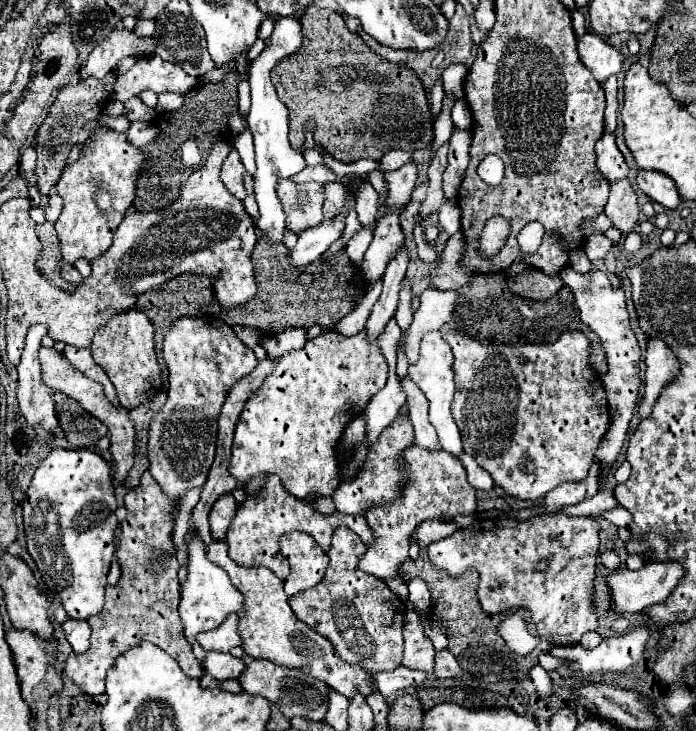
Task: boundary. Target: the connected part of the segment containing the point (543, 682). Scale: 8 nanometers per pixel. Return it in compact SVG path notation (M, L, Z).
M539 664L531 668L531 680L533 680L537 692L547 700L551 696L551 692L553 692L553 682L551 682L549 674Z

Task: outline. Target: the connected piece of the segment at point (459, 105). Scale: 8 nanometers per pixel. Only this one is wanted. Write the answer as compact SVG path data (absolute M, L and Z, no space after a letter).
M465 99L458 100L452 108L451 118L454 127L458 129L469 129L471 126L471 113Z

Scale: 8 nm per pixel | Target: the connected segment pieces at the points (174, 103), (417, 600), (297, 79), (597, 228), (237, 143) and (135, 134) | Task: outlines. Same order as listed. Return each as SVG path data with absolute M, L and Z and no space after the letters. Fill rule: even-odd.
M171 92L171 94L159 94L159 102L157 102L157 112L167 112L167 110L175 110L183 104L183 94L179 92Z
M417 577L408 583L409 598L419 611L424 611L431 606L431 594L425 582Z
M309 6L307 14L301 18L305 42L303 46L291 56L283 58L279 66L271 70L273 86L283 100L283 104L289 108L289 142L291 148L297 152L305 152L303 148L303 126L305 120L313 118L317 122L315 130L315 144L325 148L335 160L349 162L349 160L381 160L381 156L387 150L405 150L415 152L429 148L433 142L433 118L429 112L429 102L425 96L425 90L415 76L413 70L405 66L391 64L373 50L365 46L365 42L347 30L345 20L341 14L333 10L321 10L317 6Z
M599 214L599 218L593 218L591 222L587 222L583 228L585 228L585 232L587 232L587 236L589 234L597 234L597 232L605 232L605 230L609 230L613 226L613 220L609 218L609 216L605 216L605 214Z
M248 127L245 131L237 135L232 146L239 152L246 171L253 177L256 171L255 151L253 135Z
M131 122L127 138L133 146L145 146L151 140L155 140L159 136L161 130L157 130L157 126L153 126L151 122Z

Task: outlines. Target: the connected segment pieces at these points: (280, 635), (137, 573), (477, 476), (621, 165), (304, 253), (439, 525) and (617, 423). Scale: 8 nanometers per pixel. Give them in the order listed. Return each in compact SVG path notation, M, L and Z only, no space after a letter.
M213 540L207 552L207 558L211 562L219 564L231 578L231 582L237 586L237 590L245 596L245 612L239 614L239 636L243 642L243 650L251 658L267 658L277 666L285 668L299 668L303 672L309 672L313 678L319 678L325 682L329 688L335 692L341 692L347 698L353 698L353 694L359 690L363 696L369 696L371 692L379 692L381 696L389 696L397 690L417 686L427 680L427 674L415 674L415 670L409 670L405 666L395 668L393 672L377 672L377 674L367 674L355 664L345 662L341 656L337 656L335 648L327 638L311 630L305 622L299 622L295 618L293 610L289 608L289 598L283 592L283 582L267 568L257 566L257 568L243 568L235 564L227 556L227 542Z
M149 472L143 474L139 488L125 494L127 518L121 522L119 548L115 552L121 564L121 578L115 586L107 586L101 614L87 620L93 632L89 650L83 654L71 654L65 666L67 676L87 694L103 694L107 668L119 654L143 640L163 648L171 658L179 662L187 676L203 676L203 668L193 656L191 644L185 640L183 624L177 612L181 600L181 586L177 580L179 562L175 558L177 550L171 542L177 514L175 506L177 502L163 494L161 486L151 478Z
M461 452L461 454L457 456L457 460L461 460L461 464L463 464L465 472L467 472L467 482L469 482L475 490L483 490L483 492L493 490L491 476L489 476L483 468L477 466L477 462L475 462L475 458L473 458L471 454Z
M603 134L603 138L597 142L595 146L597 152L597 168L601 170L601 174L613 182L613 180L621 180L627 178L627 164L623 154L619 152L619 148L615 146L615 134Z
M343 210L341 214L337 214L333 220L323 222L317 228L305 230L299 236L299 240L297 240L297 246L289 252L291 262L295 266L307 266L313 260L317 260L325 250L329 250L329 246L333 242L337 242L343 236L345 218L347 218L347 210Z
M427 520L423 524L419 524L413 532L413 538L419 542L421 548L429 546L431 542L437 542L437 540L443 540L447 536L451 536L453 532L457 532L459 526L455 522L443 522L443 520Z
M565 268L563 270L563 282L577 294L577 306L579 306L579 316L581 322L587 324L601 340L601 346L605 350L607 356L607 372L601 376L603 382L603 390L605 390L605 398L607 398L607 406L613 412L613 422L609 432L605 434L605 438L601 440L597 452L595 452L595 460L599 462L599 482L605 484L607 476L611 474L611 468L617 464L617 458L621 454L621 448L625 444L625 436L629 430L629 420L633 416L635 404L637 404L637 394L639 394L639 360L641 360L641 348L637 344L635 334L629 328L629 314L625 308L625 296L621 288L613 288L609 278L599 272L599 270L591 270L589 274L579 274L573 268Z

